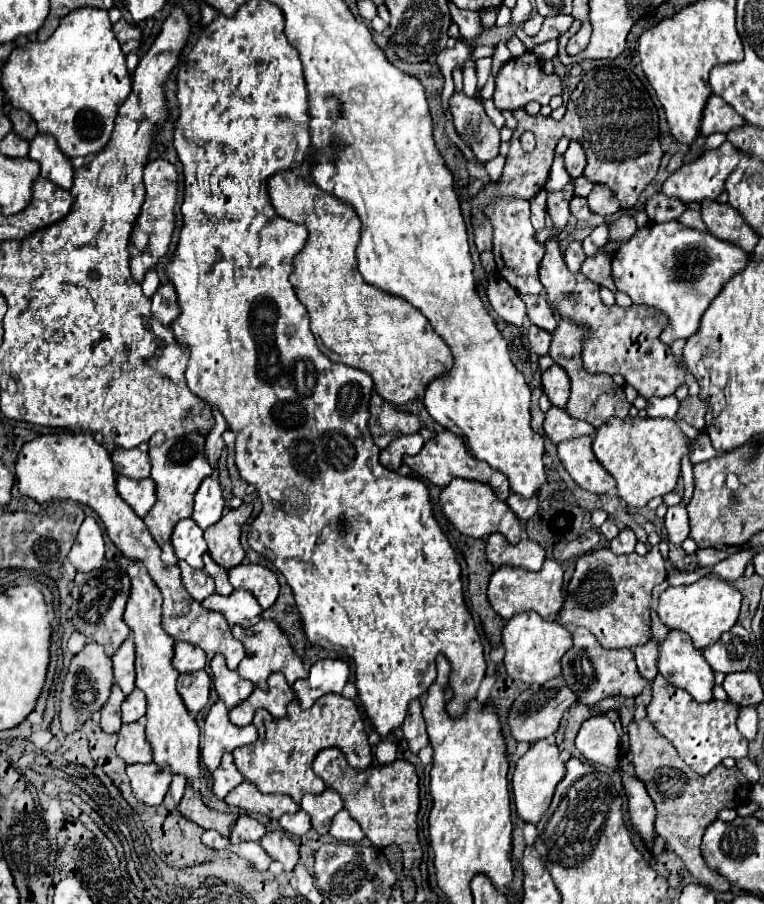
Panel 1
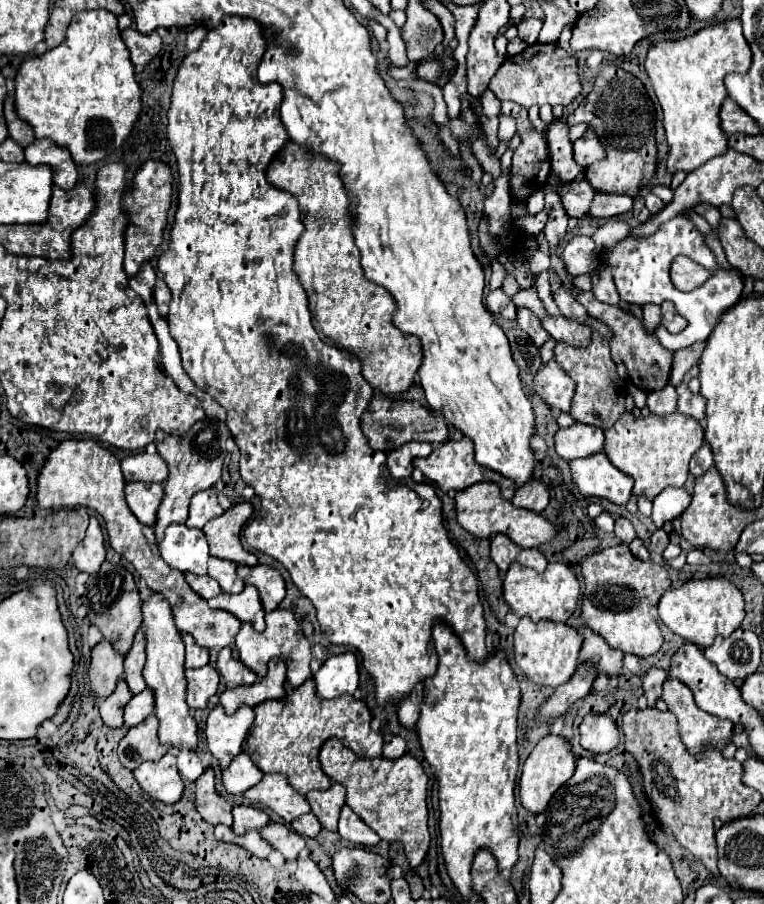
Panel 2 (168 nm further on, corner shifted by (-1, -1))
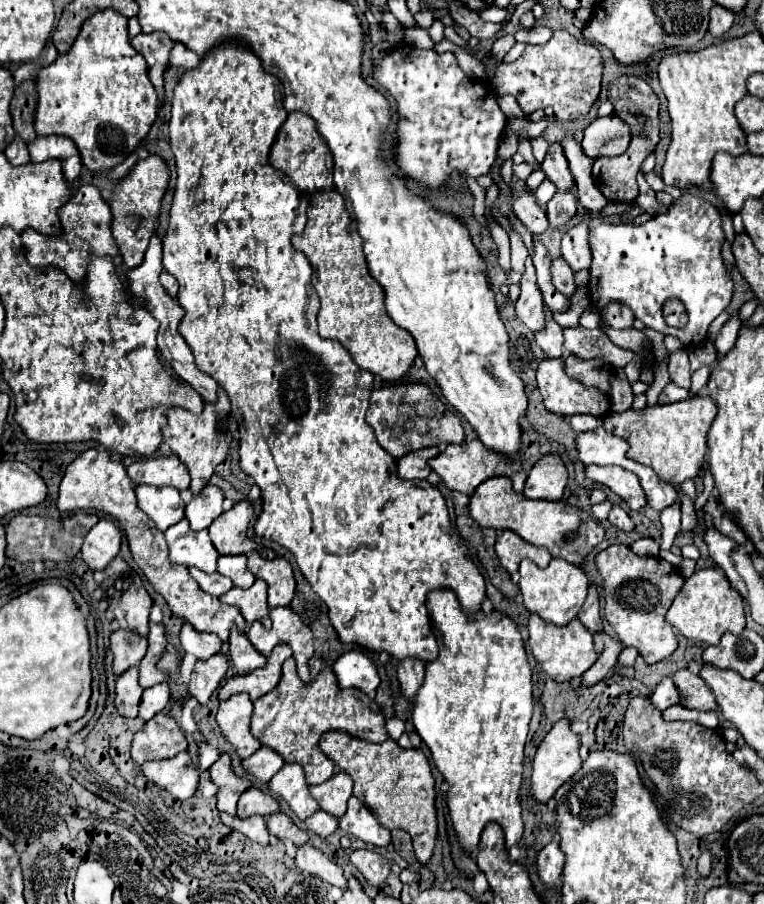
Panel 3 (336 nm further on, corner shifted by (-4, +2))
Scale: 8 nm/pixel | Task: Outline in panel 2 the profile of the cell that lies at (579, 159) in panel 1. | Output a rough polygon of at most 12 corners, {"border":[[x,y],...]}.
{"border":[[596,130],[574,142],[574,160],[582,168],[606,158]]}

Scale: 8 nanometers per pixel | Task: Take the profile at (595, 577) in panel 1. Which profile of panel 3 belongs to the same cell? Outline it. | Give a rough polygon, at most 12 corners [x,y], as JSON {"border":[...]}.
{"border":[[627,545],[597,553],[605,619],[647,663],[677,649],[665,619],[685,583]]}

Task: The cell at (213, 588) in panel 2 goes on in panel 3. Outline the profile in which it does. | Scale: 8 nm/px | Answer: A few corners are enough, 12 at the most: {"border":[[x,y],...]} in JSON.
{"border":[[189,567],[205,593],[219,597],[233,587],[231,579]]}

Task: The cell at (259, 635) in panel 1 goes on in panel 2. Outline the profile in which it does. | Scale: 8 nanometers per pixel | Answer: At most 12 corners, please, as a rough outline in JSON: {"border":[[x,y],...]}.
{"border":[[290,610],[266,614],[266,630],[242,624],[240,660],[258,676],[270,658],[292,686],[310,672],[310,644]]}

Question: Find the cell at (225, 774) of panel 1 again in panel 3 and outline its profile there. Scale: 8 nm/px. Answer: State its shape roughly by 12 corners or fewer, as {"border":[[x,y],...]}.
{"border":[[261,747],[241,765],[267,783],[285,765],[269,747]]}

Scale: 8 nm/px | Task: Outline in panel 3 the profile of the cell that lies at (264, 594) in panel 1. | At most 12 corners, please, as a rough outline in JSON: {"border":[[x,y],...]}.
{"border":[[251,553],[247,569],[269,585],[269,607],[285,607],[295,593],[291,565]]}

